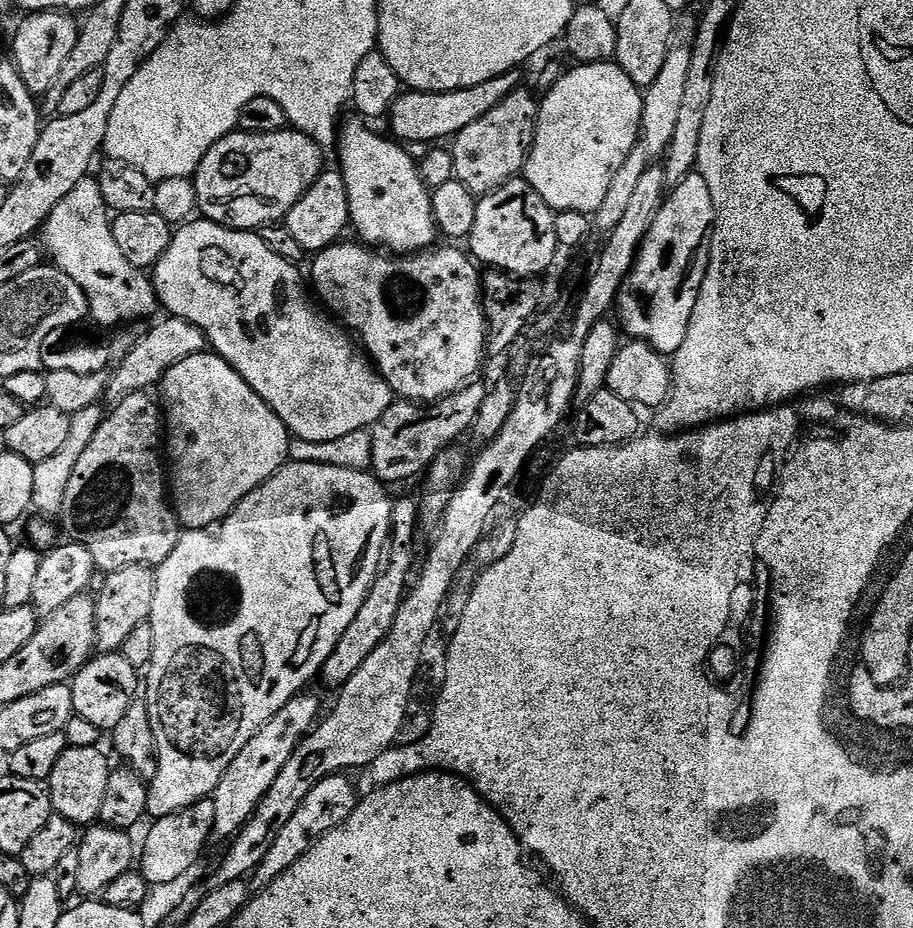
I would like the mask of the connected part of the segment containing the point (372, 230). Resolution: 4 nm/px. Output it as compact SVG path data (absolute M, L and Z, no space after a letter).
M345 119L338 133L338 171L346 182L346 194L350 202L348 219L351 227L360 231L359 239L365 245L379 246L392 254L415 254L431 249L437 243L438 227L435 214L432 213L432 192L425 183L417 157L412 157L408 153L411 151L403 143L387 135L379 136L374 129L367 128L372 126L363 119L355 119Z

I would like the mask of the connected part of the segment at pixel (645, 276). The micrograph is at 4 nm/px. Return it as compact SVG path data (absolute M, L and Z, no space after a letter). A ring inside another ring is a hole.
M693 170L665 195L662 210L654 218L632 275L624 281L618 297L619 323L633 341L649 344L661 354L675 354L686 342L700 291L714 263L713 245L711 248L704 243L717 224L718 213L710 186L699 171Z

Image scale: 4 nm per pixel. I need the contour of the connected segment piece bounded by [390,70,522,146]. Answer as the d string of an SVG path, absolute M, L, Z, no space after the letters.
M513 70L498 78L490 78L490 82L482 82L482 86L453 92L401 91L390 113L393 132L391 135L408 146L432 146L437 142L444 142L444 139L447 141L449 138L455 138L462 130L466 130L466 126L470 126L470 122L478 122L478 118L483 118L490 110L494 110L494 106L498 106L498 102L502 102L516 88L521 87L520 74L519 71Z

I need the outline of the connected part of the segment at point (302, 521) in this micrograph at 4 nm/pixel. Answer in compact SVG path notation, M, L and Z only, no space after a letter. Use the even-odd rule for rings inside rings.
M285 462L268 481L238 505L232 513L215 525L214 530L188 530L181 535L174 554L155 569L156 592L153 594L153 610L150 623L154 630L154 654L150 673L156 679L156 701L151 701L150 711L156 735L156 777L148 790L148 816L159 818L189 808L199 800L207 800L212 791L219 789L222 774L242 754L242 746L286 706L295 696L301 695L312 679L321 675L324 663L338 646L343 632L358 617L363 603L382 571L385 559L384 547L389 547L394 532L394 500L388 497L389 489L377 480L371 471L342 466L326 466L314 462Z

